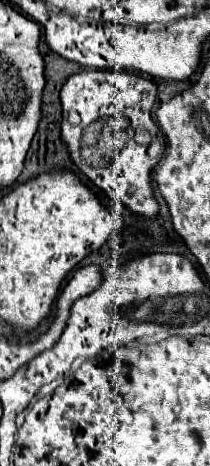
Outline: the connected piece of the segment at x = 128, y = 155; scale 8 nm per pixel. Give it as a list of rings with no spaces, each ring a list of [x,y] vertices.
[[[112,70],[74,74],[60,90],[64,114],[62,138],[68,144],[78,170],[98,188],[108,192],[114,202],[126,204],[132,212],[142,216],[158,214],[158,204],[150,186],[150,172],[156,166],[156,160],[148,156],[151,140],[144,139],[144,130],[149,136],[160,134],[150,116],[156,92],[156,84],[146,77]]]

